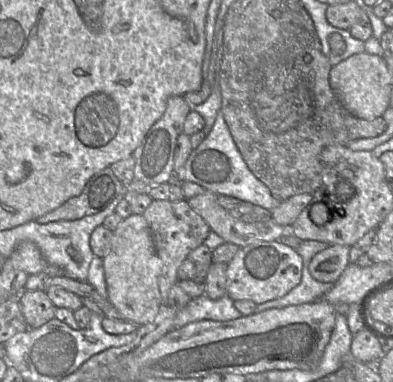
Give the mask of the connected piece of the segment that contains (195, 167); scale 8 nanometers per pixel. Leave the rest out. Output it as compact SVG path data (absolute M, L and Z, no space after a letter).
M220 111L213 128L202 143L193 149L174 181L193 182L217 195L234 197L261 206L270 212L281 204L281 201L273 197L268 187L248 168Z

